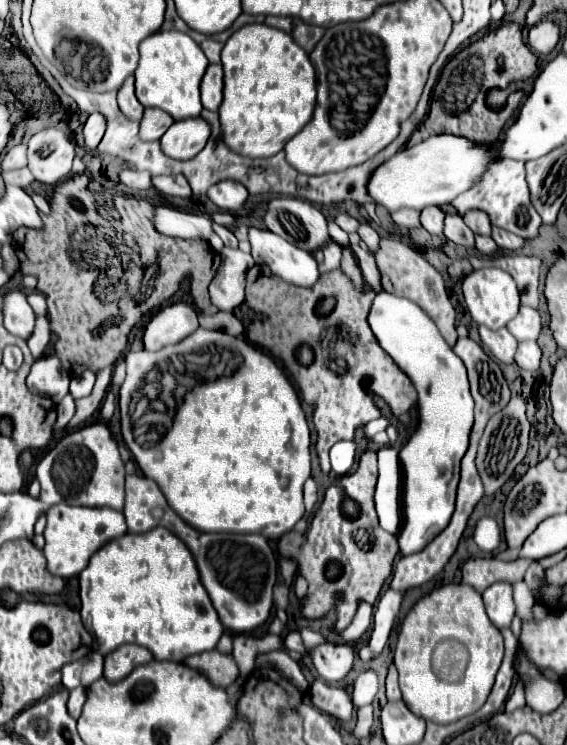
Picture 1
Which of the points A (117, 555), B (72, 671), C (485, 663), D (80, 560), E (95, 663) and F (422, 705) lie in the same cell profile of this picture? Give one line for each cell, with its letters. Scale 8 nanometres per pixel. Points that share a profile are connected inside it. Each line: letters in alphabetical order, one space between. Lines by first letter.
A
B E
C F
D

